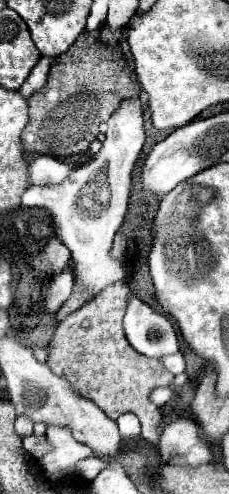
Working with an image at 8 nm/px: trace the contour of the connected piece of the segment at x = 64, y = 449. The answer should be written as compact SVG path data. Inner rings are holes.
M49 426L47 440L51 444L51 450L41 458L41 466L49 476L57 472L73 472L79 460L95 456L95 452L91 452L91 448L85 444L79 444L67 428Z

